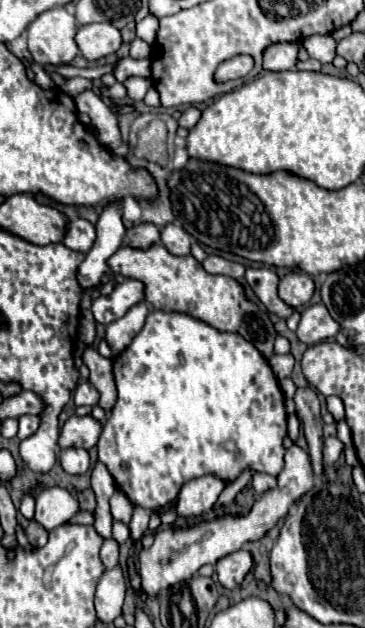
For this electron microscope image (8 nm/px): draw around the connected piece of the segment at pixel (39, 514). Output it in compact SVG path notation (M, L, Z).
M48 487L36 495L34 519L46 529L68 523L76 513L80 513L78 499L62 487Z

